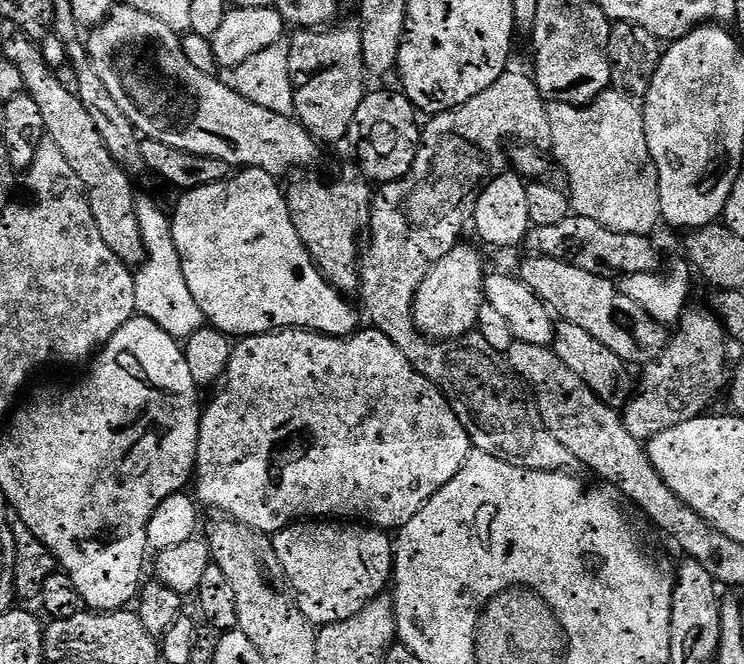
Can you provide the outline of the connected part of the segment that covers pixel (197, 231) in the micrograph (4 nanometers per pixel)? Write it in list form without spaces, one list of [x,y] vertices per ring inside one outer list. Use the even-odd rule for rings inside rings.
[[[245,168],[237,171],[229,180],[223,180],[217,184],[202,186],[201,188],[189,188],[181,195],[184,197],[177,202],[176,212],[171,213],[172,233],[182,262],[182,270],[186,274],[186,284],[190,286],[190,294],[194,294],[194,302],[198,302],[205,321],[229,338],[261,336],[267,332],[278,332],[290,328],[303,328],[313,332],[321,332],[323,336],[351,336],[358,328],[356,312],[344,301],[347,300],[345,293],[338,291],[320,272],[315,261],[312,260],[312,256],[306,250],[302,238],[298,238],[298,230],[294,230],[294,222],[290,218],[288,197],[282,184],[280,188],[280,184],[281,181],[275,176],[266,174],[266,170]]]

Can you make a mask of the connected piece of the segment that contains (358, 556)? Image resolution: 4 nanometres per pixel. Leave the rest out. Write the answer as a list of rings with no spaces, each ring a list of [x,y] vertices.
[[[312,518],[307,522],[297,522],[289,524],[288,527],[283,528],[278,533],[271,537],[274,550],[278,554],[278,562],[282,562],[282,570],[286,574],[289,585],[300,605],[302,614],[306,614],[306,618],[312,624],[317,626],[327,626],[334,622],[342,622],[346,618],[354,618],[354,614],[361,612],[366,605],[374,598],[385,595],[387,586],[389,587],[390,581],[394,576],[394,540],[387,531],[379,528],[373,528],[363,522],[333,522],[328,518]]]

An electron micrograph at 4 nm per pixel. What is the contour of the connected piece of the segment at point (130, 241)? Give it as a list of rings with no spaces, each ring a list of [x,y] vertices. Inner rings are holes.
[[[23,35],[17,36],[5,46],[3,59],[14,62],[18,70],[22,70],[24,87],[27,95],[35,98],[42,106],[46,118],[48,136],[56,143],[58,150],[66,154],[66,162],[74,166],[74,174],[82,178],[84,189],[92,201],[92,209],[98,222],[98,230],[102,230],[102,238],[122,263],[129,266],[139,266],[144,263],[144,243],[142,230],[136,213],[138,193],[132,189],[133,177],[116,161],[114,154],[106,146],[90,110],[76,95],[71,87],[67,88],[59,80],[57,73],[48,65],[44,57],[43,47],[37,41]]]

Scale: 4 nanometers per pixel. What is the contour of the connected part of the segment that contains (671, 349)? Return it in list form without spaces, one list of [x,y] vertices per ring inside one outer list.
[[[693,308],[685,311],[677,323],[676,330],[678,332],[673,333],[666,350],[654,362],[643,367],[644,374],[641,384],[639,381],[637,394],[633,395],[622,410],[626,430],[640,443],[646,444],[654,437],[690,421],[691,418],[705,415],[711,409],[709,407],[719,398],[723,388],[725,391],[728,382],[728,369],[726,370],[727,329],[715,313],[708,312],[693,310]]]

